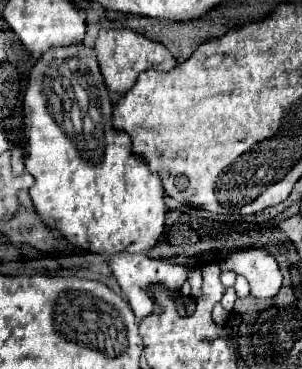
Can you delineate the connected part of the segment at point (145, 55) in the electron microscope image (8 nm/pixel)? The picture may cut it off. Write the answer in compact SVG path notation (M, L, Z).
M123 28L123 30L99 30L99 36L95 40L95 52L97 52L99 68L103 72L107 88L111 92L117 92L117 94L129 92L135 86L137 76L143 70L153 68L153 70L167 72L177 64L173 54L161 42L149 40L147 36L143 36L143 34L135 32L135 30L129 30L129 28Z

